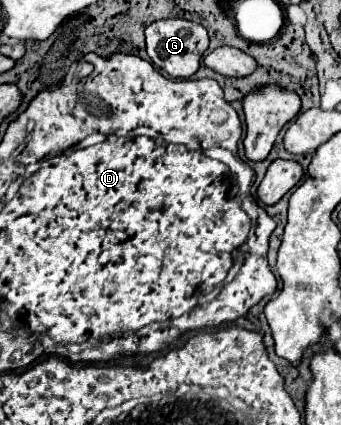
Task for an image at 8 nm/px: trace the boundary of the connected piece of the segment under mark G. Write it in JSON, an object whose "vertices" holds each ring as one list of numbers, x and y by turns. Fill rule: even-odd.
{"vertices":[[162,19,146,27,146,53,150,61,174,79,192,77,200,69,200,63,204,53,208,51,208,45,210,45,210,39,206,29,186,19]]}

